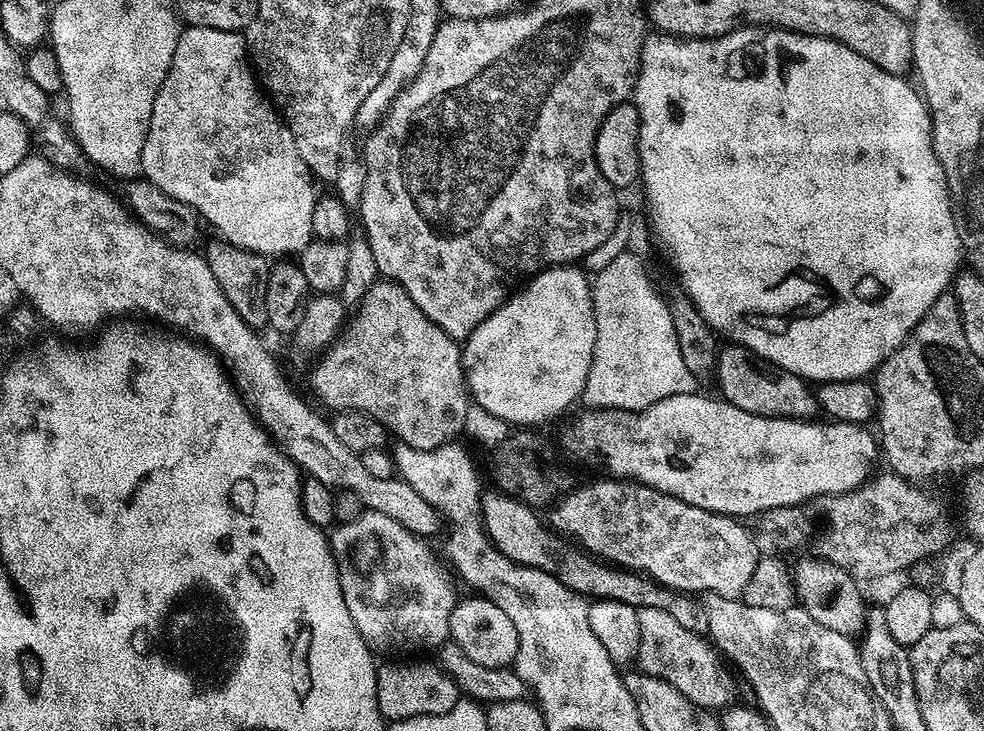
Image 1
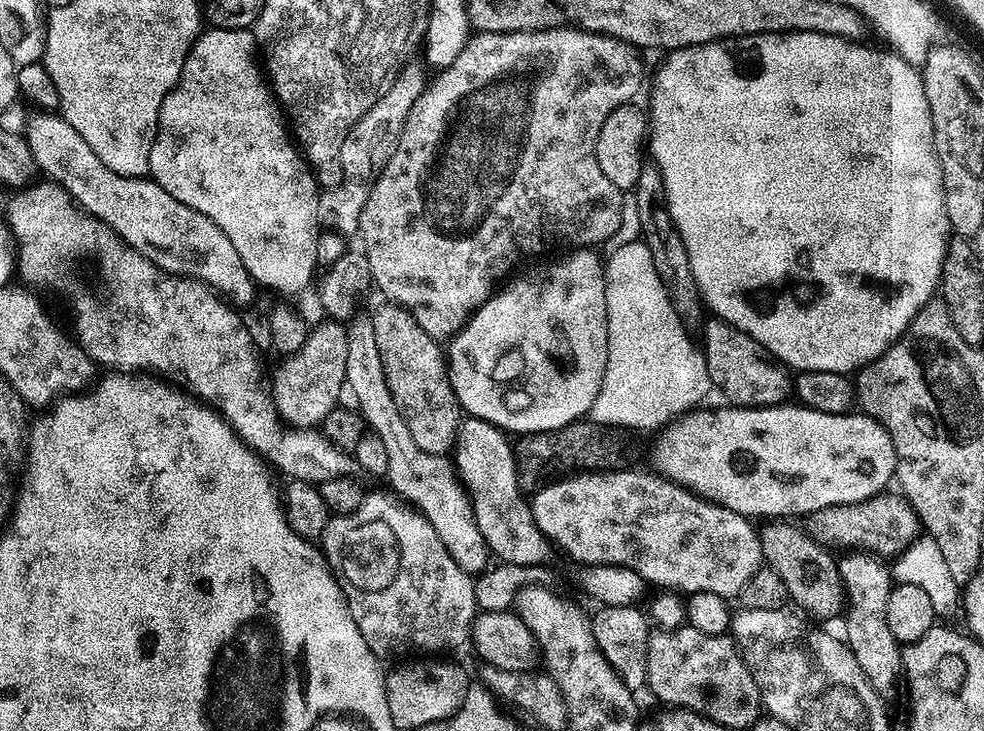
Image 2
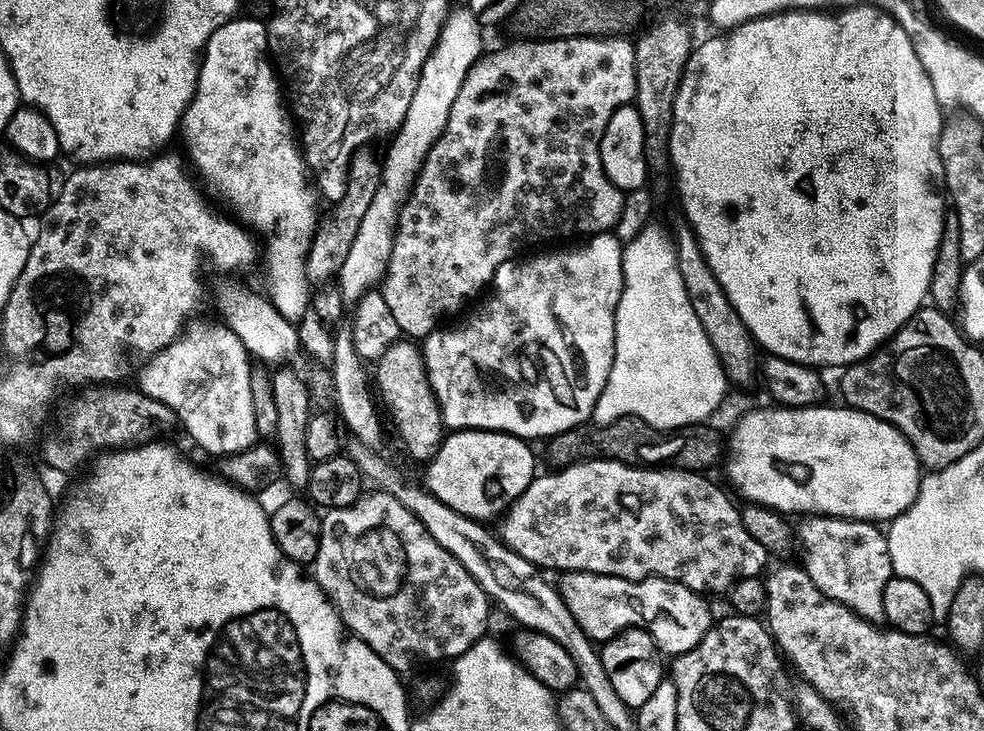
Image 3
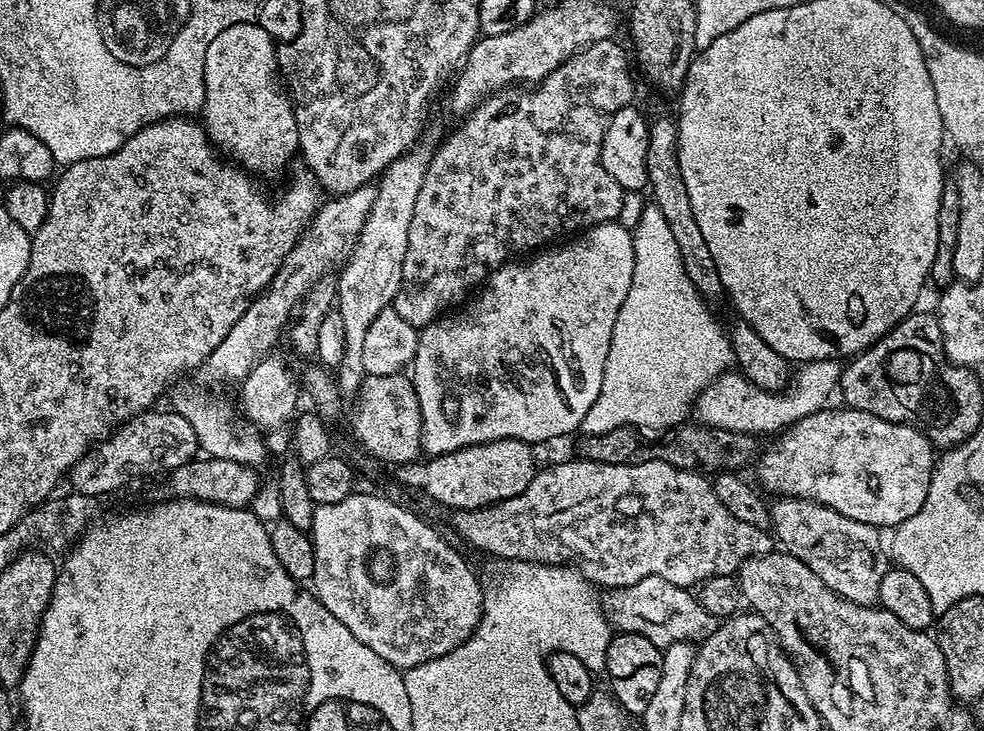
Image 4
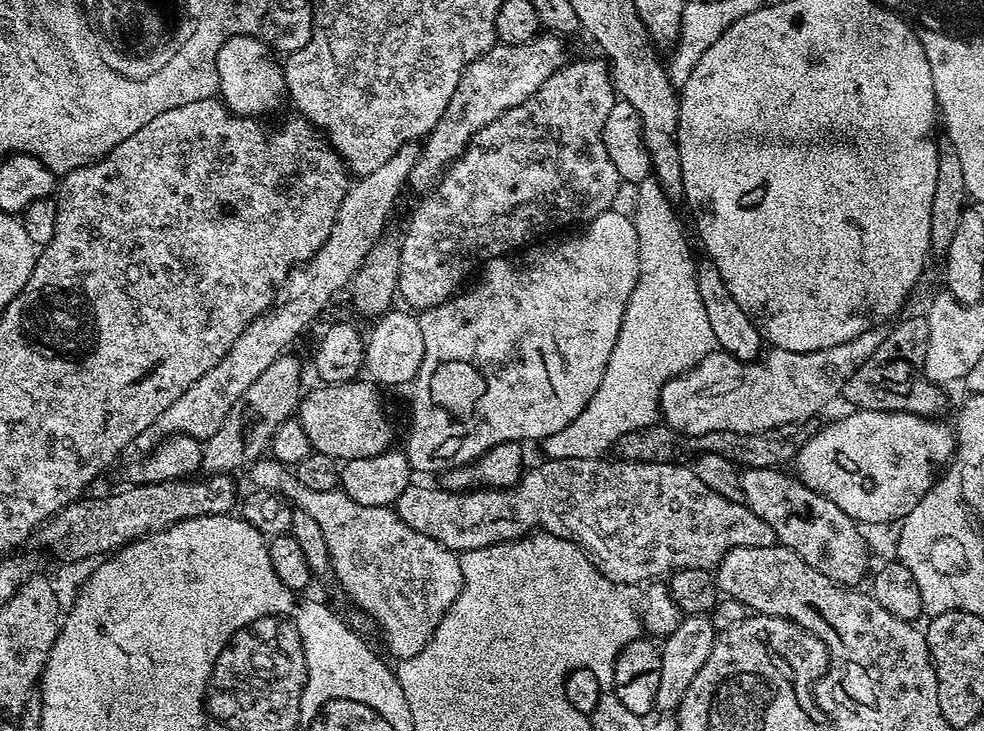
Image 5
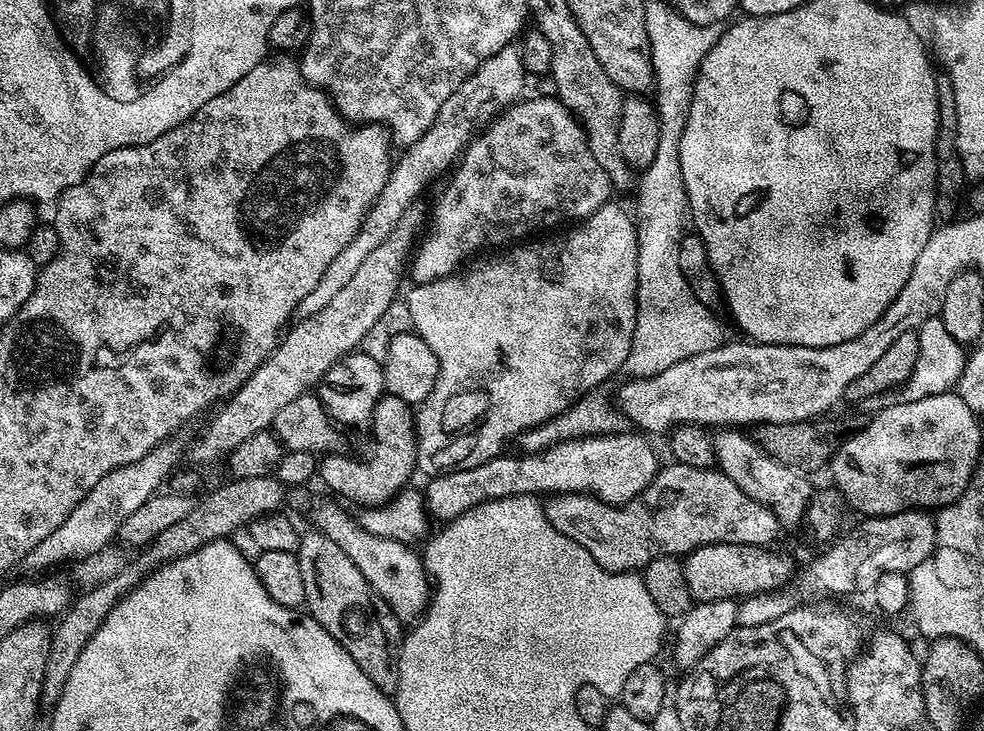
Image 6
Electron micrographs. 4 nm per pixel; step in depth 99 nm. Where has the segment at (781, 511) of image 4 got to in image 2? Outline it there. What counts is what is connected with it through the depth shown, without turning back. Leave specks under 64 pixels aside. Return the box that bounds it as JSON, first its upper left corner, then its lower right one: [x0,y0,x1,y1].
[839,550,904,698]

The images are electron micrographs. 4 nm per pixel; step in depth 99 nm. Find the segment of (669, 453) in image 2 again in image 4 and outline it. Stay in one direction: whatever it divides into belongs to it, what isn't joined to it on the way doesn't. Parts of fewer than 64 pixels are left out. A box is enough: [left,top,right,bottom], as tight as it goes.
[755,406,934,529]

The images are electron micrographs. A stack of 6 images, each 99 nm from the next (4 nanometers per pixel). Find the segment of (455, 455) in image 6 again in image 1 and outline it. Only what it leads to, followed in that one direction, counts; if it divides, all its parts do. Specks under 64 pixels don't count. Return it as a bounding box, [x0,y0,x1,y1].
[462,264,598,426]

